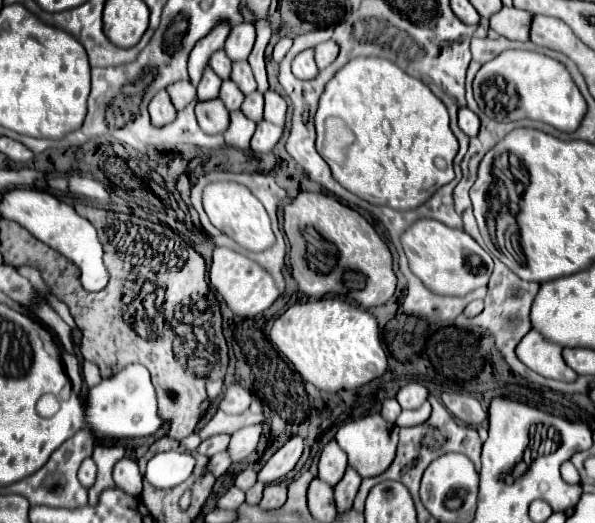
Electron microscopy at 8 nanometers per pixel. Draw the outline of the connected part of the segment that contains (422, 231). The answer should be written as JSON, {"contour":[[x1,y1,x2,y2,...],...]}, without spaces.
{"contour":[[420,219,402,233,402,247,410,269,432,293,464,297,478,287,486,287,494,269,492,257,464,231,450,229,434,219]]}

